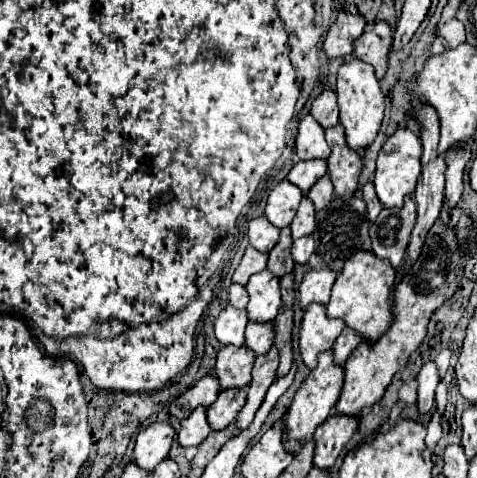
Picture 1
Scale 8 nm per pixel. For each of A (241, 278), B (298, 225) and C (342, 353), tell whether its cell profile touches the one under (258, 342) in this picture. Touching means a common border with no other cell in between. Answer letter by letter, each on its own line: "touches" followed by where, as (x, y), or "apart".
A: apart
B: apart
C: apart

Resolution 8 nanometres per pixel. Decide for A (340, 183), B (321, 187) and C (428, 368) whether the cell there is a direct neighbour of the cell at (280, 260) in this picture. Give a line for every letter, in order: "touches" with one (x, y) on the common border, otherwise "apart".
A: apart
B: apart
C: apart

